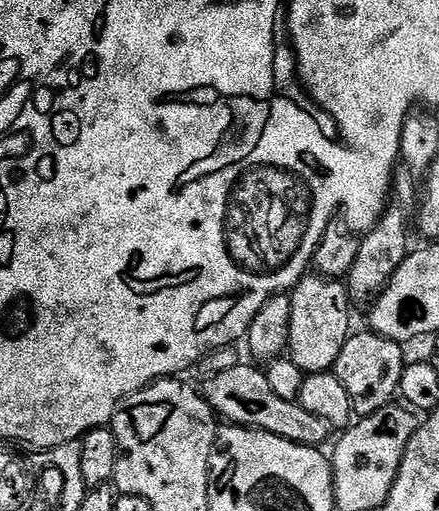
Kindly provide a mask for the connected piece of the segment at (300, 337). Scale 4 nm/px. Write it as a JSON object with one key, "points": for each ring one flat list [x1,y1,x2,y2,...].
{"points":[[306,275,293,286,289,302,291,335,287,356,295,363,295,367,299,367,306,375,330,372,339,359,339,351,343,351,343,343,351,335,351,302,346,282,320,275]]}

